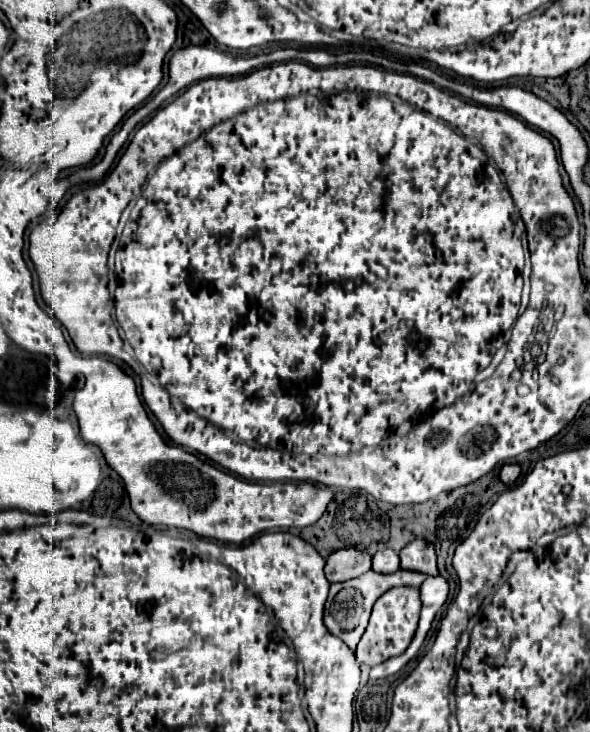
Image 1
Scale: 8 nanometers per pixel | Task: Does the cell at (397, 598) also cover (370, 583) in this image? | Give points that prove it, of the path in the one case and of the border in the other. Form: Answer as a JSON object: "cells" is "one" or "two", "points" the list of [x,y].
{"cells":"two","points":[[355,650],[368,626],[374,603],[385,592],[399,586],[420,588]]}

